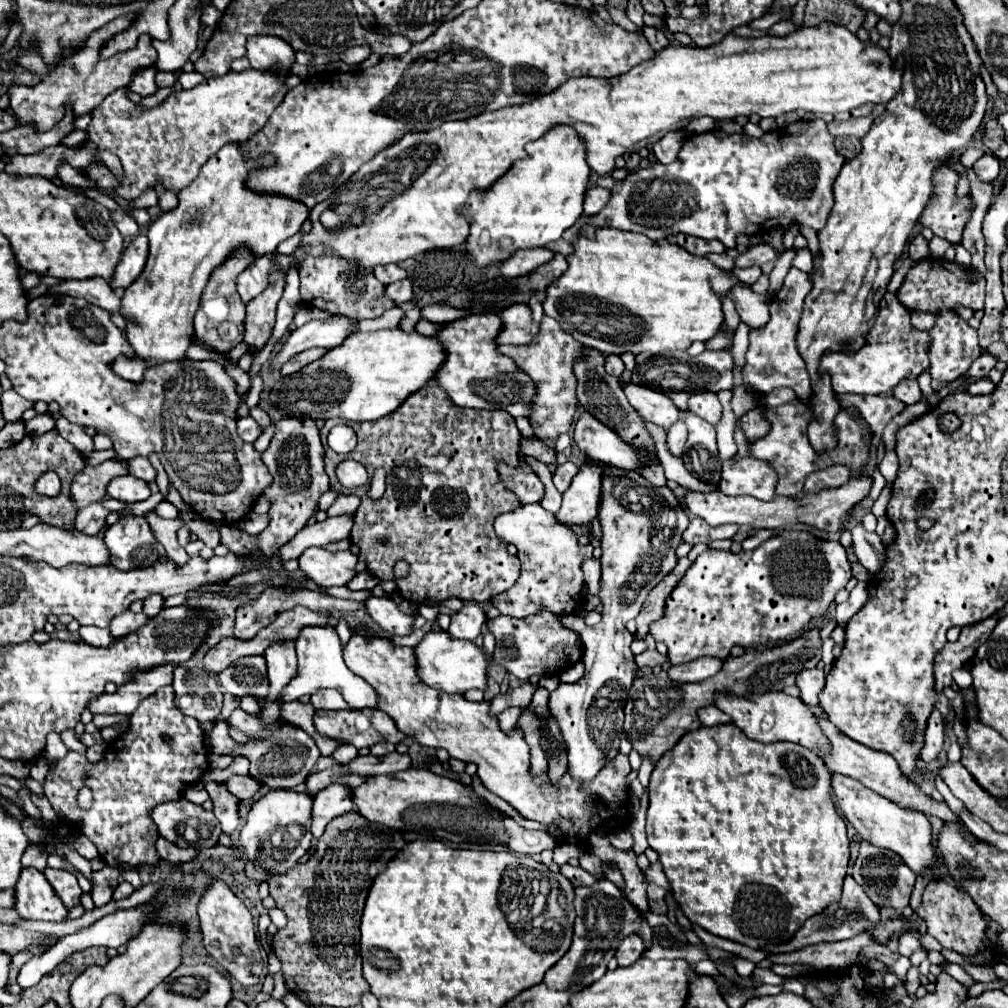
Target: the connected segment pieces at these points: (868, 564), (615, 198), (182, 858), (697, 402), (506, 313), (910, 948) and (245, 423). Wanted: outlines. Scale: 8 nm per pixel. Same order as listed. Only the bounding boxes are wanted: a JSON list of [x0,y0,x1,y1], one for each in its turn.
[[851,523,886,574],[580,120,844,248],[156,838,198,866],[688,392,722,424],[496,304,540,344],[898,932,922,956],[238,416,260,442]]

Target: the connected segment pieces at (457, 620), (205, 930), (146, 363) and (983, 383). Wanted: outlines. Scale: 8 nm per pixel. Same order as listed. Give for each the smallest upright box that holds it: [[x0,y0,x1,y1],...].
[[448,602,486,640],[198,878,262,986],[110,142,308,384],[966,378,994,396]]

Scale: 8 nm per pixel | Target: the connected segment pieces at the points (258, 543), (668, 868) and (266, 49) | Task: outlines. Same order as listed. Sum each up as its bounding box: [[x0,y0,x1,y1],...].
[[219,418,330,556],[648,724,850,948],[246,36,296,72]]

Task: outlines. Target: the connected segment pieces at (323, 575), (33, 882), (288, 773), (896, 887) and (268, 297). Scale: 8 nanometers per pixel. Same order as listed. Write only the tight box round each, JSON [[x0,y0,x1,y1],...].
[[298,548,358,588],[14,868,68,922],[238,724,320,788],[852,840,916,912],[244,274,284,350]]

